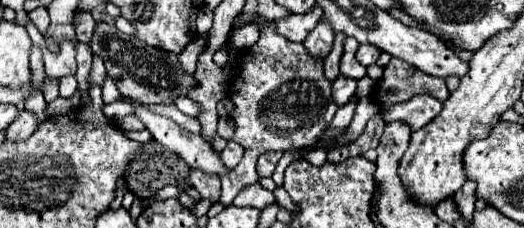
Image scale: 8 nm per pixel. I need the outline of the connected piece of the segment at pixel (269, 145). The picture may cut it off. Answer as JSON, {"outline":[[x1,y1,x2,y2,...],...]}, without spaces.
{"outline":[[256,17,252,23,260,25,260,39,238,55,238,71,234,71,228,91,234,103,230,119,236,125,232,141,244,147,244,157,230,173,220,177,222,205,232,205,242,187,258,183,256,161,262,153,314,145,338,111,332,99,332,81,324,77,324,61,306,55,304,43,288,41,270,21]]}

